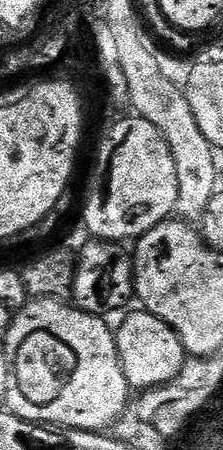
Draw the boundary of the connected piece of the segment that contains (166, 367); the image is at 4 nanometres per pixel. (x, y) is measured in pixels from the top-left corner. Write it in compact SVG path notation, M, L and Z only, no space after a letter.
M143 310L129 311L126 322L115 329L116 349L129 389L145 390L170 383L183 368L186 353L178 334L166 322Z

